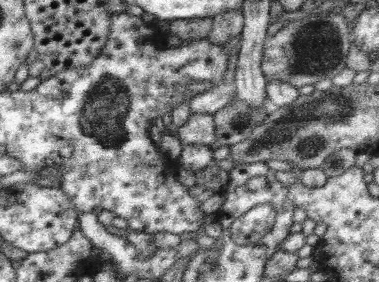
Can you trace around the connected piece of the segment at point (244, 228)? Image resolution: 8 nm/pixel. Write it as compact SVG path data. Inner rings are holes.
M264 202L250 208L235 223L235 241L239 245L256 244L274 227L277 214L275 211L272 202Z

